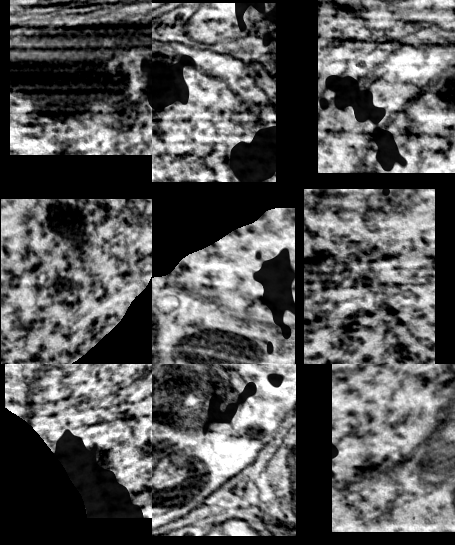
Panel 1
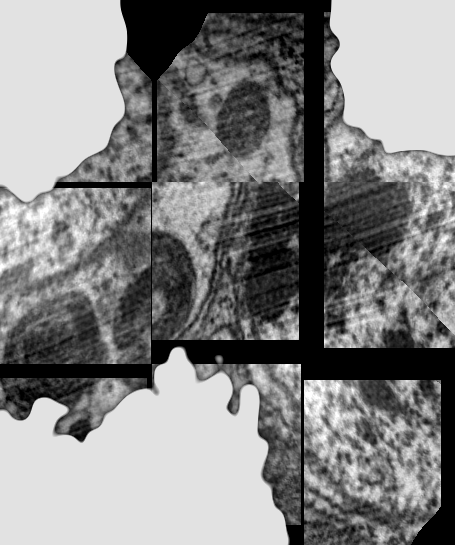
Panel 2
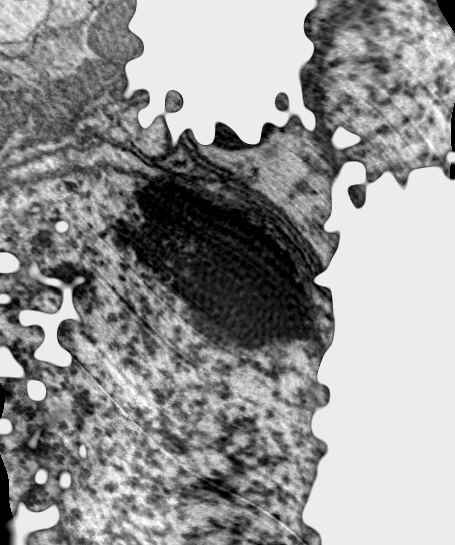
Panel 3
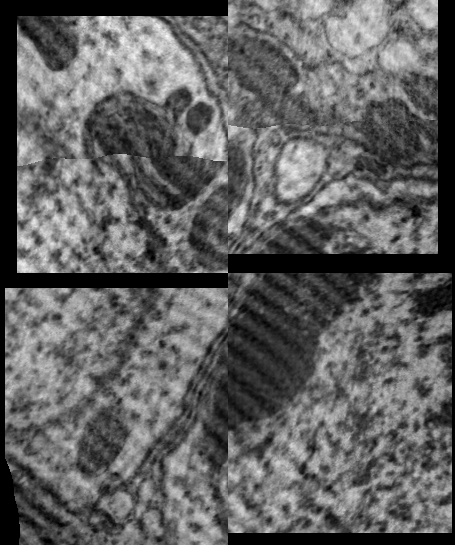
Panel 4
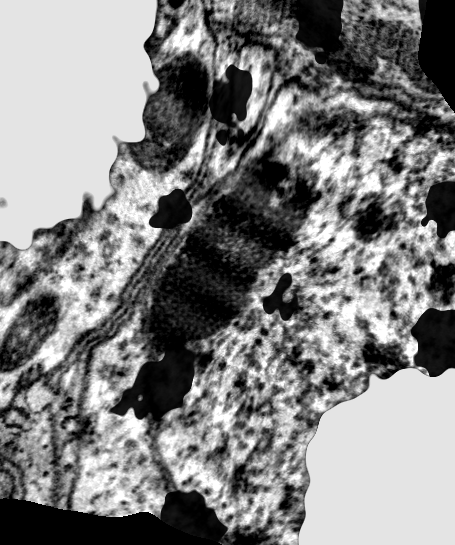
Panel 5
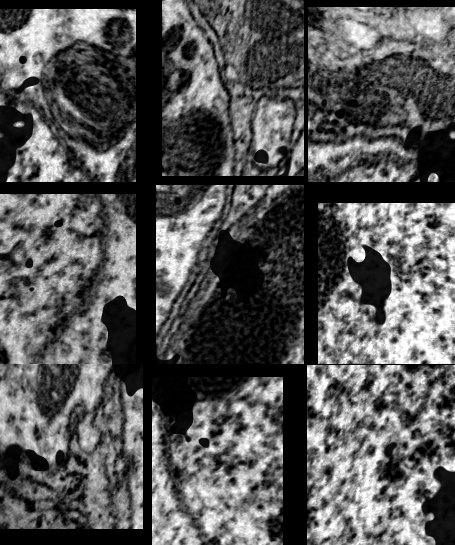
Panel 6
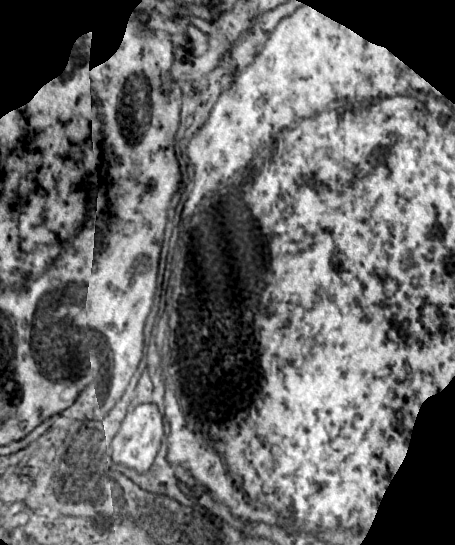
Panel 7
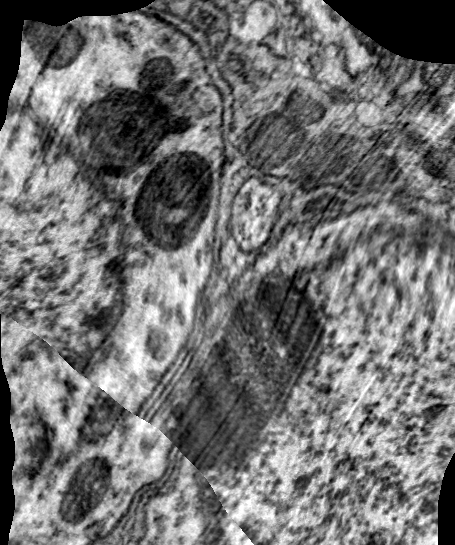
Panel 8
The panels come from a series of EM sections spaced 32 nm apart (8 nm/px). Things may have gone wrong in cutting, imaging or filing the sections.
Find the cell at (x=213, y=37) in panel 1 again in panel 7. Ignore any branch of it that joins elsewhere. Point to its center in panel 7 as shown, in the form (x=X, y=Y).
(x=136, y=443)

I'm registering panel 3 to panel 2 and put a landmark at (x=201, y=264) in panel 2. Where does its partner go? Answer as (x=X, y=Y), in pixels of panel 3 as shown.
(x=224, y=155)

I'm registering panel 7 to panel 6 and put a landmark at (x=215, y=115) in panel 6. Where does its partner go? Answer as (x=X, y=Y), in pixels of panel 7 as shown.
(x=69, y=383)

